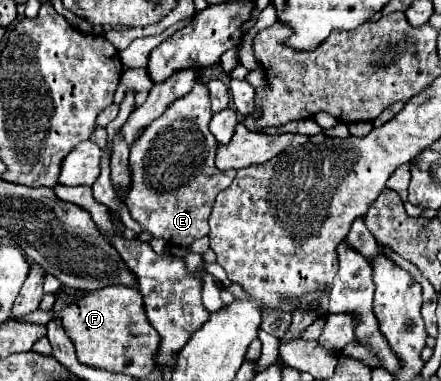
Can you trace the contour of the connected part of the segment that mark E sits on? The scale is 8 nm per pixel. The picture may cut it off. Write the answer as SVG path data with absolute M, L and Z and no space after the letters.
M195 84L187 96L175 100L131 146L131 192L125 204L131 218L137 220L145 232L153 238L163 238L171 246L189 246L209 234L207 220L215 196L235 178L235 170L219 172L219 168L215 168L217 140L209 132L209 120L207 86Z

